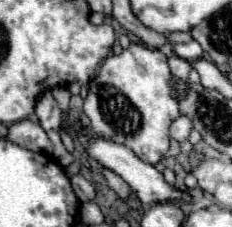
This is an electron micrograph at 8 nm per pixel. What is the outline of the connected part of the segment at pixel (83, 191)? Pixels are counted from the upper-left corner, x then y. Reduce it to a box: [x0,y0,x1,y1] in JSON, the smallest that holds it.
[70,175,96,203]

